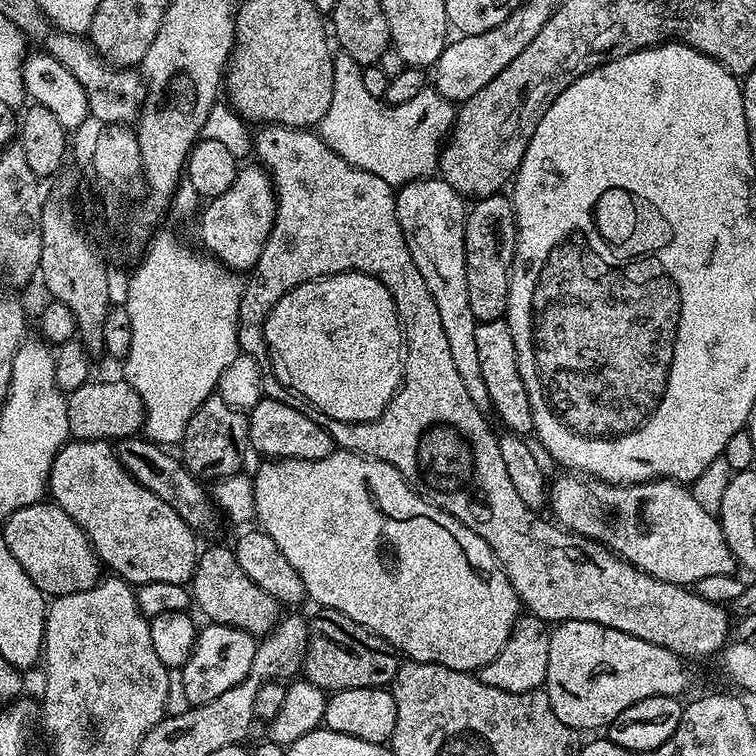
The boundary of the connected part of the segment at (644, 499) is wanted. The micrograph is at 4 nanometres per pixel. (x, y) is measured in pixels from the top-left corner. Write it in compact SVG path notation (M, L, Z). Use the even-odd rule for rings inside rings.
M580 474L560 475L564 476L556 481L553 479L550 484L550 508L552 504L551 515L555 523L611 548L615 555L640 568L647 576L671 584L695 586L702 578L710 578L710 574L733 574L737 571L736 559L720 528L719 519L702 510L698 498L694 498L685 485L667 478L646 480L642 484L607 484L604 480L593 480Z

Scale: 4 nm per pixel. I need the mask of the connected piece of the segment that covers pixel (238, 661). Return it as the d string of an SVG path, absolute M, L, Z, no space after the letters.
M211 622L205 623L196 633L196 644L188 655L188 660L179 669L179 691L184 693L189 705L214 702L218 694L226 694L238 686L252 673L252 663L256 657L257 637L230 626Z

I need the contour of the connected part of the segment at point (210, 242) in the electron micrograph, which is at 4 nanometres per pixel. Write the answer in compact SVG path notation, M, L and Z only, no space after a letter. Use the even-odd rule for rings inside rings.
M252 162L249 168L241 167L232 185L222 195L211 197L203 208L199 213L200 240L205 245L201 245L220 263L233 270L251 269L276 217L276 193L271 175L256 162Z

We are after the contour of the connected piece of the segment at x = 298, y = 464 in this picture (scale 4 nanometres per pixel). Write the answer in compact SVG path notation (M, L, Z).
M333 450L326 458L313 460L268 458L263 463L264 465L251 477L255 519L260 520L259 527L266 534L270 534L270 538L274 538L274 543L278 545L278 550L282 550L282 555L290 562L290 566L298 570L298 578L302 578L304 591L309 601L313 600L320 608L338 610L346 614L346 618L354 618L354 622L366 626L366 630L381 636L386 643L396 649L397 653L403 654L410 660L450 666L450 670L459 672L475 673L494 658L498 658L502 646L506 646L512 627L516 625L521 615L522 605L516 597L515 590L512 589L511 582L508 581L508 575L496 561L496 556L490 550L490 546L486 546L486 542L478 538L474 530L462 526L458 518L454 518L431 500L421 496L412 485L405 482L397 468L381 460L362 456L358 452Z

